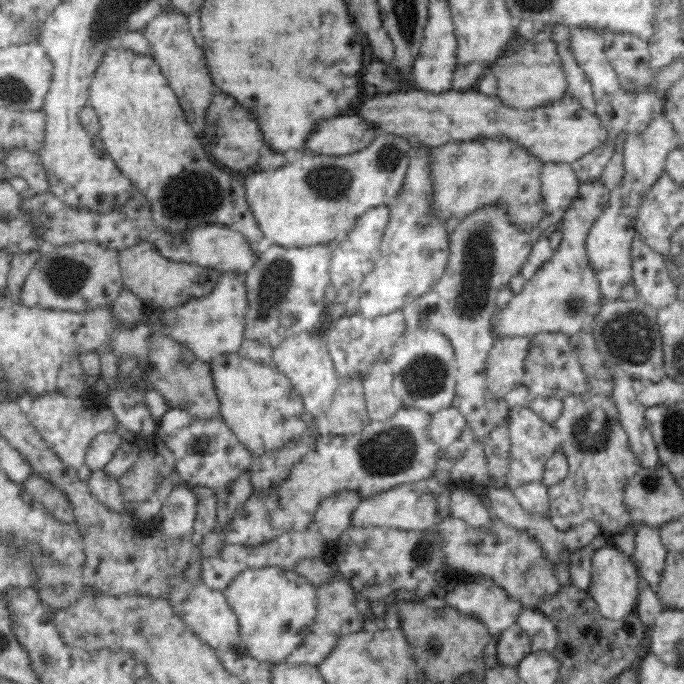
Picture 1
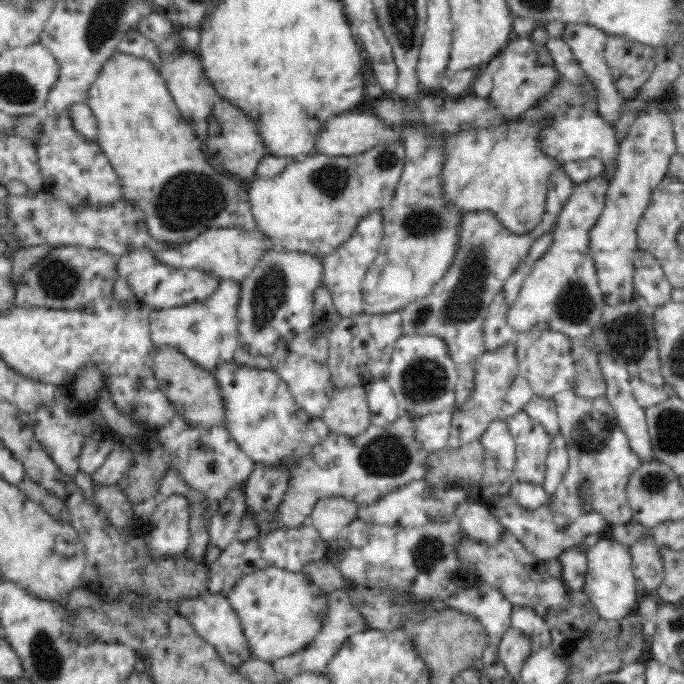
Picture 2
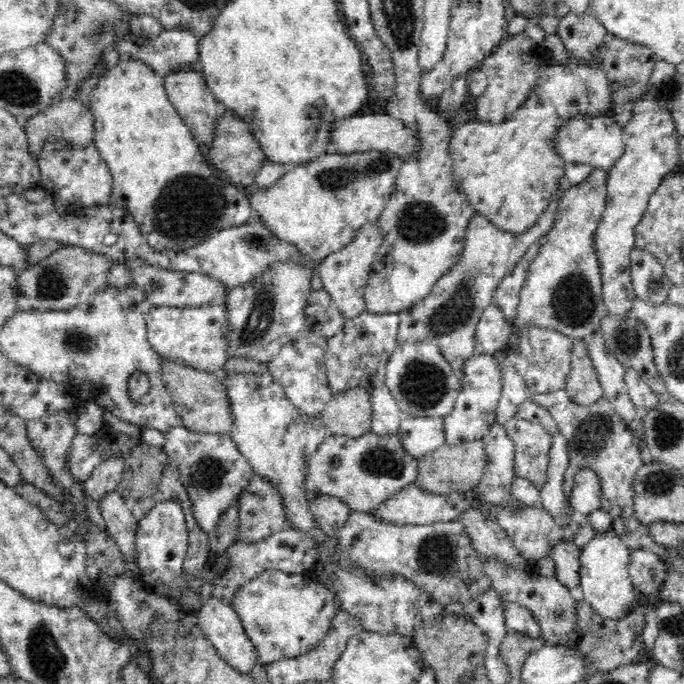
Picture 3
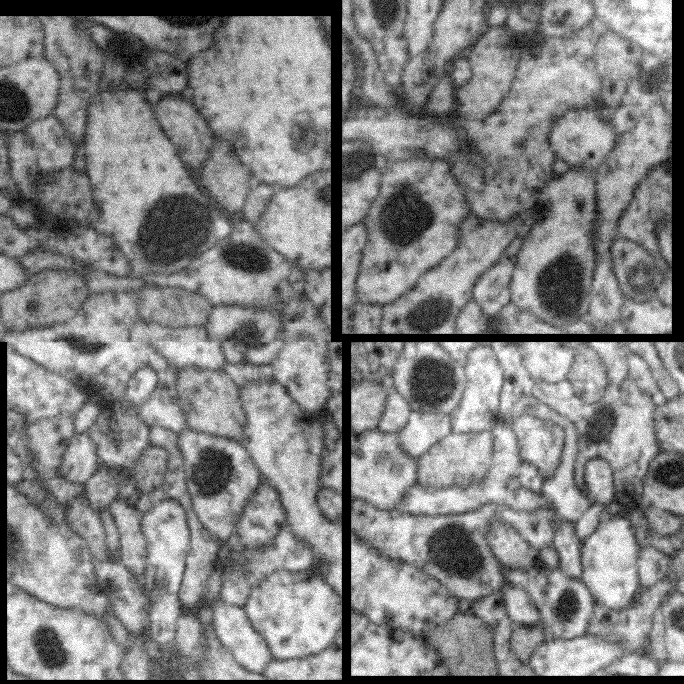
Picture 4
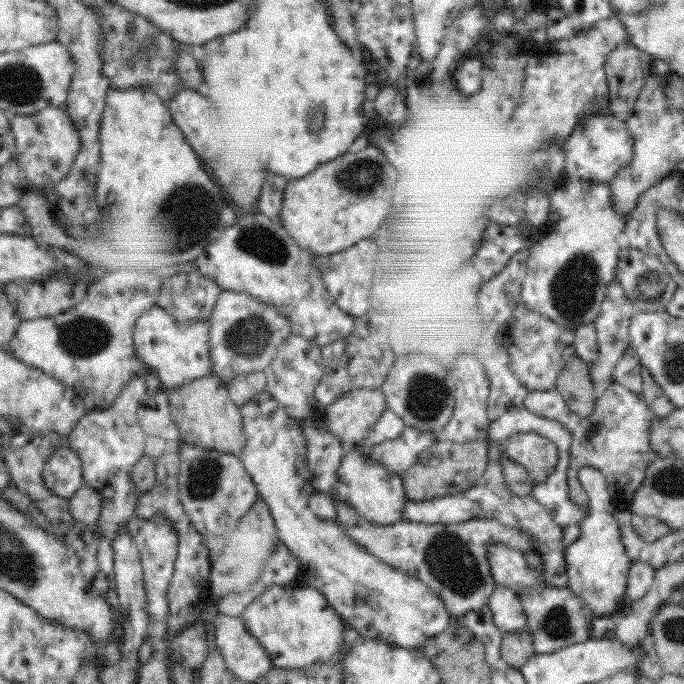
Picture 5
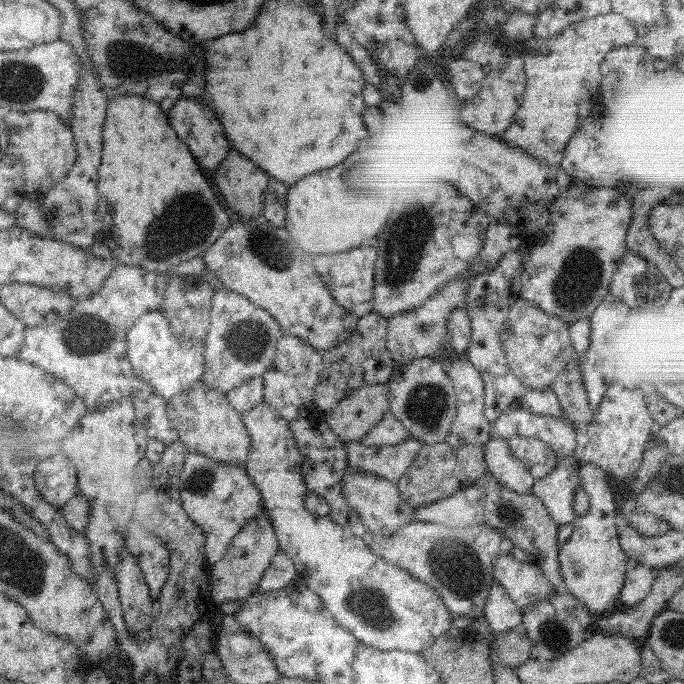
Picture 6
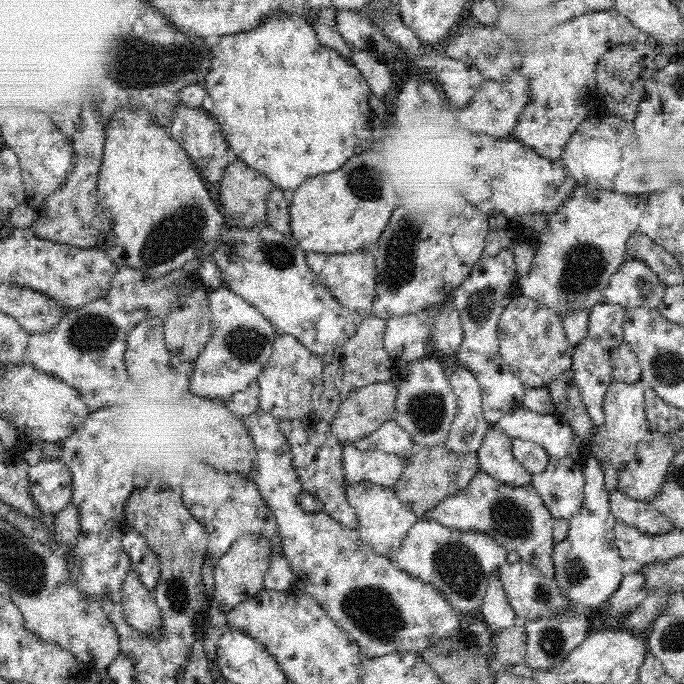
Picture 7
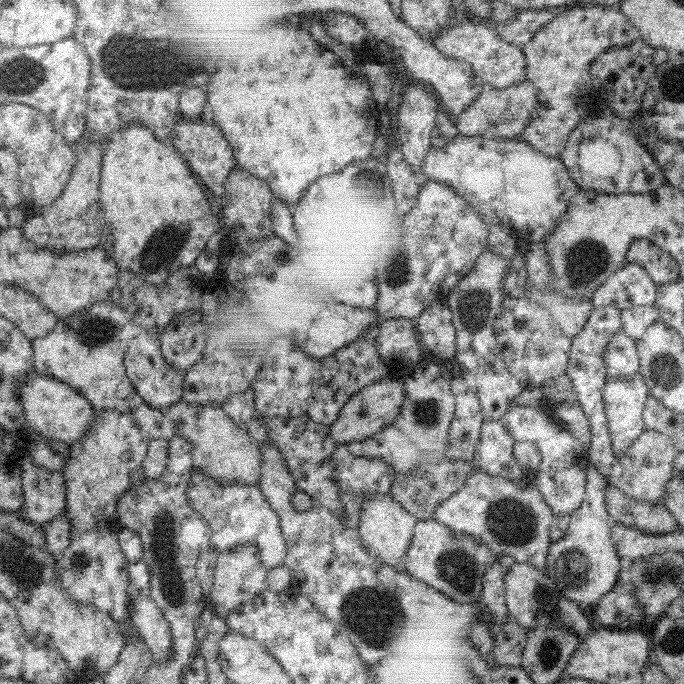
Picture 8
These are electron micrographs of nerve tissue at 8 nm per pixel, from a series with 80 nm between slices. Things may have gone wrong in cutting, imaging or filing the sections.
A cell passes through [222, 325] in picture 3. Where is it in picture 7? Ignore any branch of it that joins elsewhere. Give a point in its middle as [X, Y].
[161, 374]

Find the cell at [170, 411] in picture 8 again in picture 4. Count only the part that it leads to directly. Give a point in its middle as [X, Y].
[212, 402]

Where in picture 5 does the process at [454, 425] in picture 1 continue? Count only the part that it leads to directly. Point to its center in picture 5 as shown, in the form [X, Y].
[401, 454]

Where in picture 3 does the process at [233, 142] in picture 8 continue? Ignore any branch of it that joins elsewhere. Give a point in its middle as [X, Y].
[279, 53]

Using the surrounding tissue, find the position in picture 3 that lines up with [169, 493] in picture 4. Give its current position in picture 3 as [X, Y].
[162, 498]

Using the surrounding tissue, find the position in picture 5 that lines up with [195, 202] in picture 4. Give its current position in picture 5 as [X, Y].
[207, 187]

